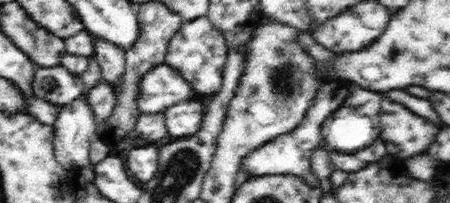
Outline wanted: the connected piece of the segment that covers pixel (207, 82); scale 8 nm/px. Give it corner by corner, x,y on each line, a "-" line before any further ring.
197,17
194,21
185,22
179,32
167,45
167,56
165,64
175,69
200,98
207,99
213,97
222,87
222,74
228,59
228,49
225,37
209,22
208,17

